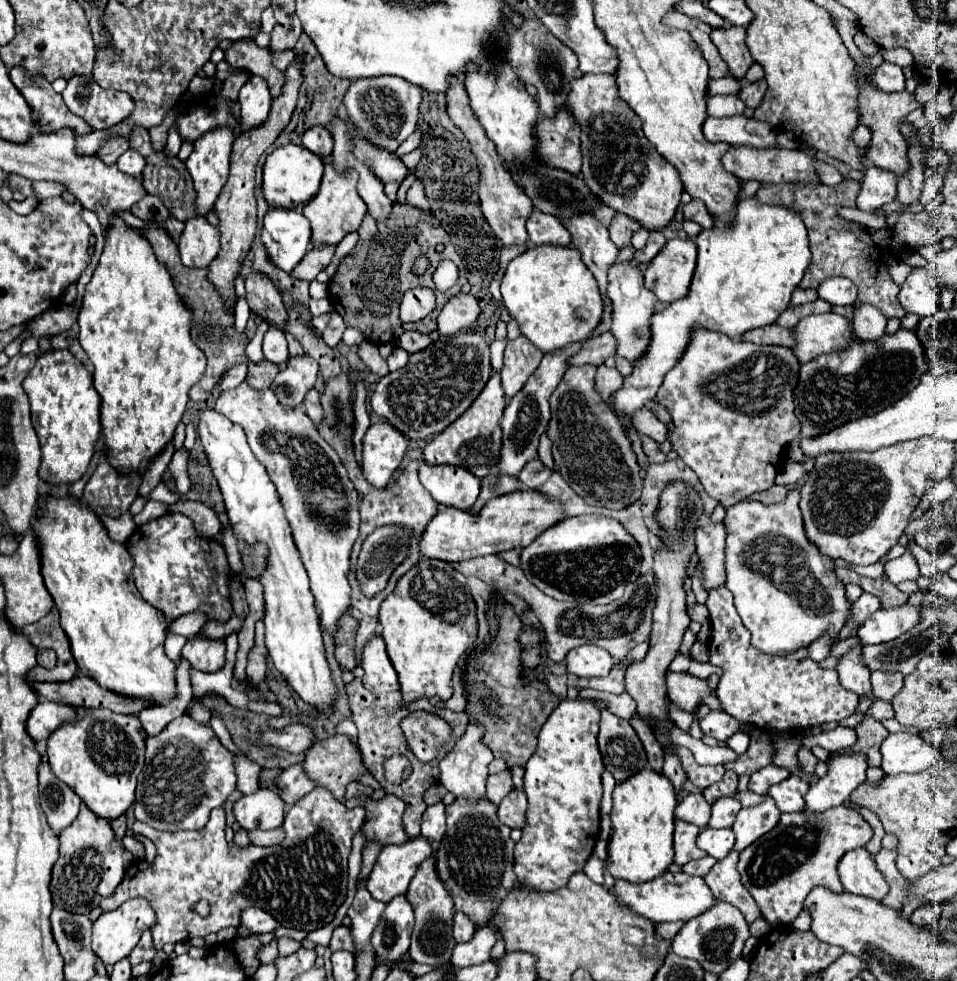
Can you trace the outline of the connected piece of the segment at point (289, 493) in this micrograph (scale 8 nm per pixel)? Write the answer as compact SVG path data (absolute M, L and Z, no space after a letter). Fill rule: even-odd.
M241 382L237 388L221 392L215 410L245 430L255 458L265 466L267 476L275 484L293 532L295 548L311 580L321 628L327 636L335 638L339 620L351 606L351 584L347 574L351 548L359 536L361 524L359 494L341 458L321 438L317 426L301 408L285 410L269 388L257 392L247 382Z

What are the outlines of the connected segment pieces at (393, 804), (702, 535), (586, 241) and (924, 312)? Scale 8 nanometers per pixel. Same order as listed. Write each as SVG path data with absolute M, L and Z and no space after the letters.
M385 794L381 800L369 800L369 802L357 802L357 800L347 800L347 806L365 806L367 816L363 822L363 832L371 840L379 840L381 844L401 844L409 836L405 834L401 826L401 816L405 810L405 804L401 798L393 794Z
M707 522L695 530L695 546L703 562L707 590L725 582L725 536L727 528L723 522Z
M585 214L585 218L573 218L569 224L567 224L567 230L571 232L573 240L571 244L581 252L583 256L583 262L585 266L593 272L593 276L597 278L599 282L599 292L601 292L601 298L605 302L605 310L603 310L603 316L601 316L601 322L599 326L595 328L595 332L591 334L597 336L601 334L603 328L611 326L611 302L607 298L607 286L609 286L609 268L617 262L619 258L619 250L617 246L611 242L609 238L609 232L605 226L601 226L593 214Z
M913 268L907 276L899 292L899 302L907 312L917 314L919 318L927 318L937 312L939 292L923 268Z

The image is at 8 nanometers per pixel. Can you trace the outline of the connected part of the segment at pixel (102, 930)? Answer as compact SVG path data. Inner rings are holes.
M133 898L123 902L119 908L111 912L103 912L95 924L93 924L93 950L97 950L97 956L103 960L103 964L115 964L121 958L129 956L131 950L141 940L141 934L145 930L151 930L151 926L157 922L157 914L153 912L149 900L145 898Z

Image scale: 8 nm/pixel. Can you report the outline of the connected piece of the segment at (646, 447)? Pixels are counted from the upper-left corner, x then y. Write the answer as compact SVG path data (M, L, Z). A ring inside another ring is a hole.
M643 436L643 452L647 454L647 460L653 464L653 462L665 462L667 460L667 454L661 452L661 444L655 442L653 438L649 436Z

